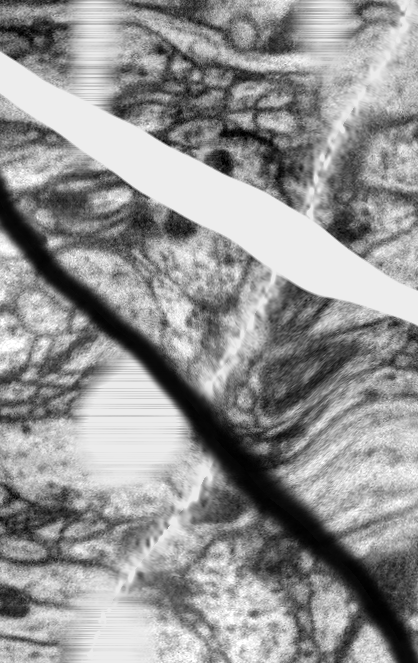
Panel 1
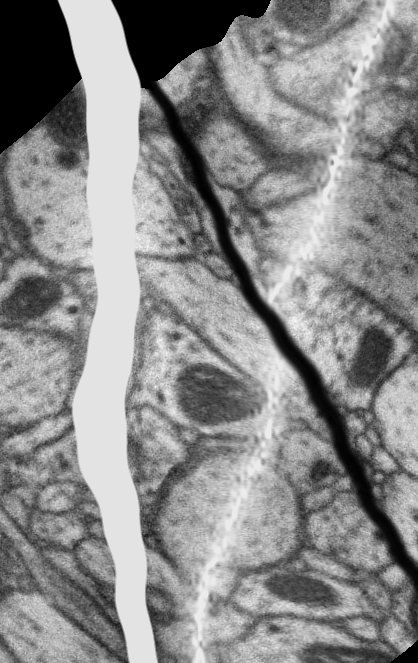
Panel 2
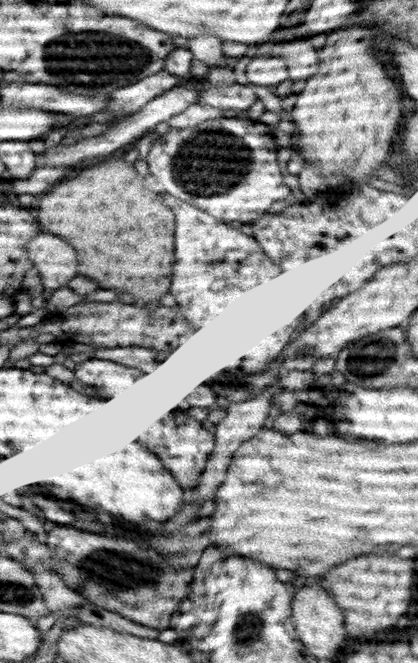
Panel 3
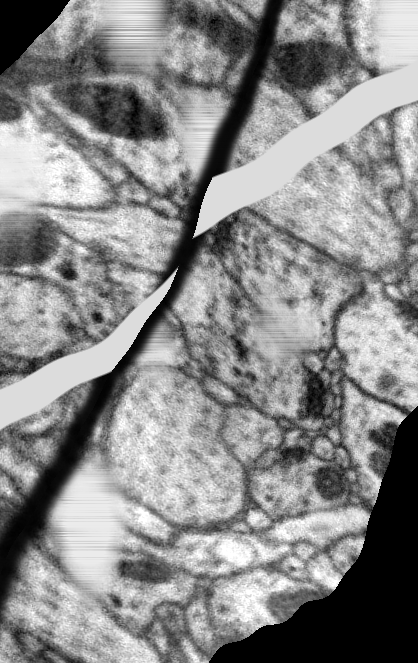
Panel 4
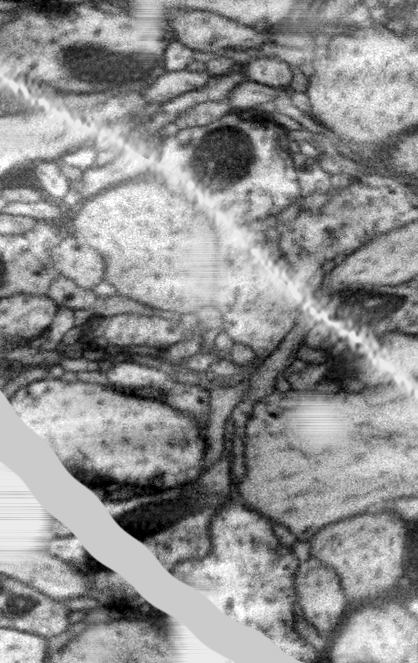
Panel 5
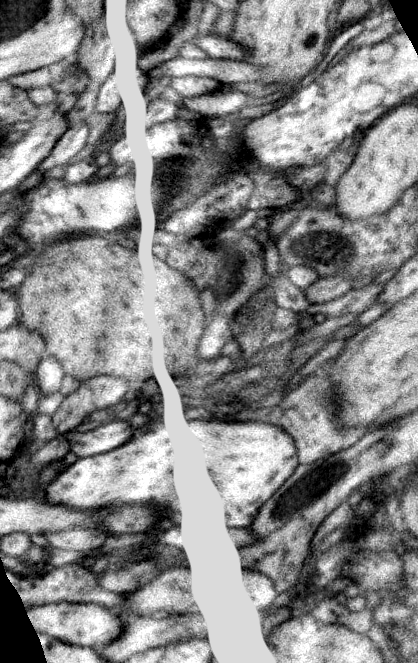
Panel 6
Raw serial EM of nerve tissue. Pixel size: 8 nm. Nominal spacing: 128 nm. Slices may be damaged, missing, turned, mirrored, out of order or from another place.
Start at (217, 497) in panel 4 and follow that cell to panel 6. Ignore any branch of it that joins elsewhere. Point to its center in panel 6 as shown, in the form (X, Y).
(106, 306)

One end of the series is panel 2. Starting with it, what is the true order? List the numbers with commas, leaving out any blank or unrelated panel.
2, 4, 3, 5, 1, 6

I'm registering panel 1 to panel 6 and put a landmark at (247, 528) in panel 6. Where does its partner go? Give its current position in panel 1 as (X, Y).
(140, 524)

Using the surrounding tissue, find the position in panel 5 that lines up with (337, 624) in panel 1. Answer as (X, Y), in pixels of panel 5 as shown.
(328, 627)

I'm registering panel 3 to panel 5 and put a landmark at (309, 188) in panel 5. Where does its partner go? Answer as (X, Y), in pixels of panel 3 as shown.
(296, 197)

